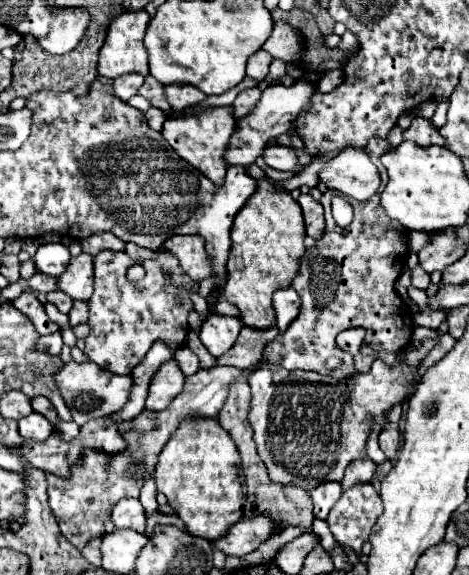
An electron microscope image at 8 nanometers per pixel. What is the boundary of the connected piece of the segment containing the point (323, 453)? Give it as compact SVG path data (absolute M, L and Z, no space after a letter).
M377 358L369 372L359 374L337 382L337 384L325 384L325 382L297 382L297 380L277 380L277 378L329 378L321 376L317 372L305 372L297 370L297 374L283 370L277 364L265 364L257 368L257 372L251 372L249 386L251 386L251 408L249 408L249 424L253 428L253 442L257 446L259 458L265 460L265 468L269 472L271 482L283 484L283 486L297 486L311 492L323 482L339 482L347 470L347 466L353 460L367 458L367 438L371 434L371 428L375 424L377 416L385 416L393 406L403 404L411 398L411 394L417 388L417 372L419 366L409 366L405 362L399 362L395 366L385 364L381 358Z

